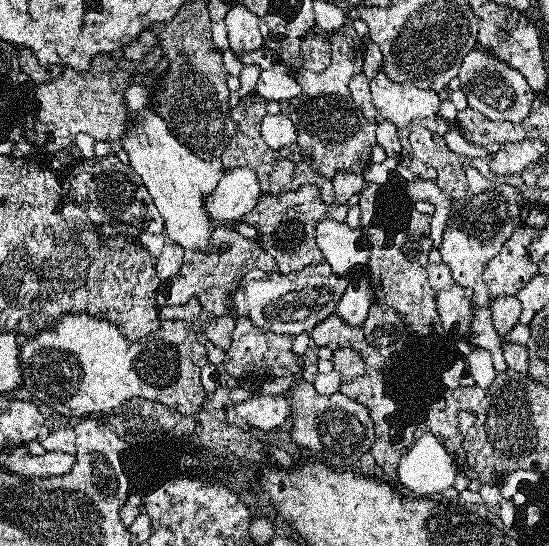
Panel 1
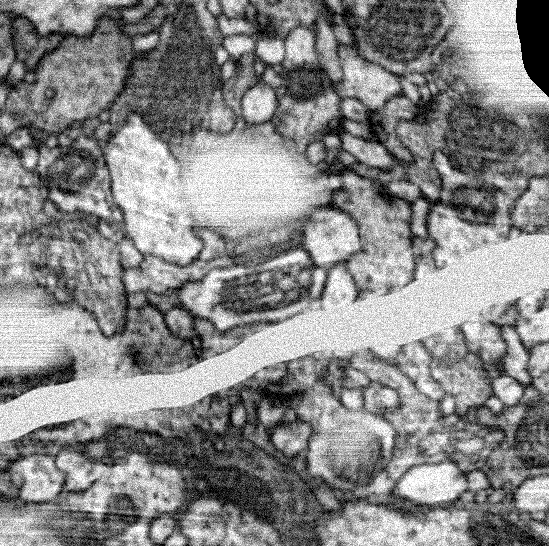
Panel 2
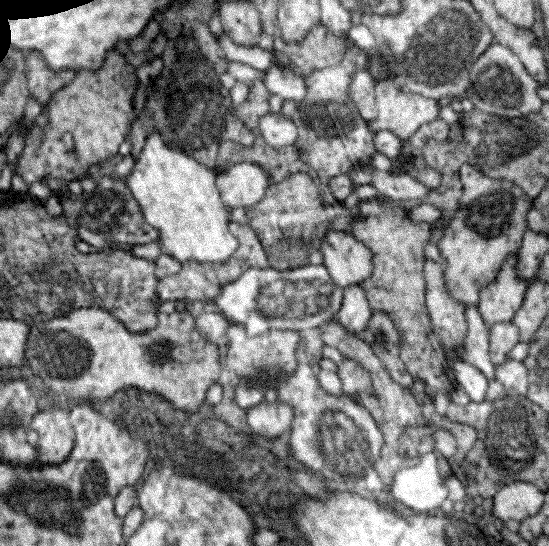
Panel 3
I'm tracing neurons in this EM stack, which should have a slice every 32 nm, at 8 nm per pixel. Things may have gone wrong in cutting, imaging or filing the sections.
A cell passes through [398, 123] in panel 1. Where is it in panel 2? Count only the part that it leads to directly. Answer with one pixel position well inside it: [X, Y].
[368, 82]

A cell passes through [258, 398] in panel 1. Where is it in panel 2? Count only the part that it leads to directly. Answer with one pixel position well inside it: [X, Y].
[291, 441]

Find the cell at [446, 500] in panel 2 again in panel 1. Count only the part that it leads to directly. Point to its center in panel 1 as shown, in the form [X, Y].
[428, 468]

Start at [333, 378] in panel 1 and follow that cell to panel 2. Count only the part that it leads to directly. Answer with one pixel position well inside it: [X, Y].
[353, 399]

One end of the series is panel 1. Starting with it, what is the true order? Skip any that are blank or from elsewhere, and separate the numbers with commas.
1, 3, 2

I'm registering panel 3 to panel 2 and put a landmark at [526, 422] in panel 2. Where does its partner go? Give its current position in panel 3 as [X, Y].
[494, 421]

